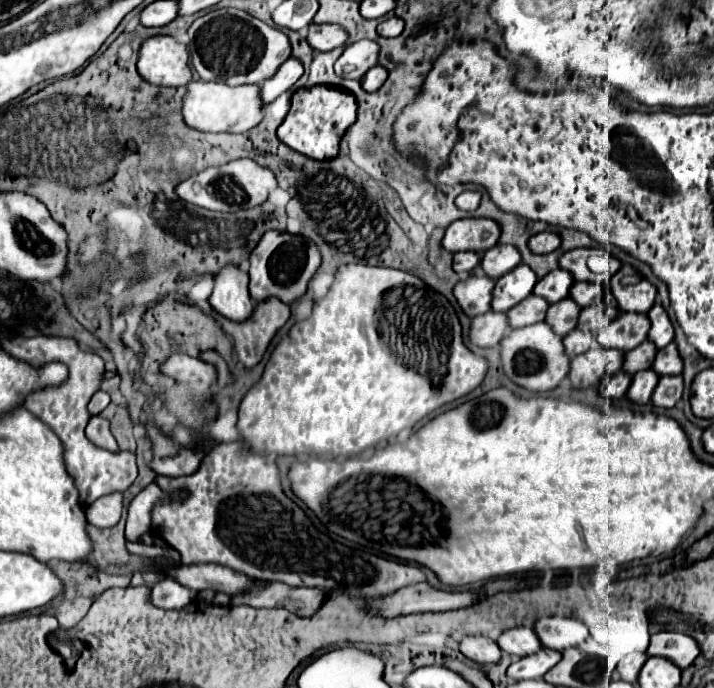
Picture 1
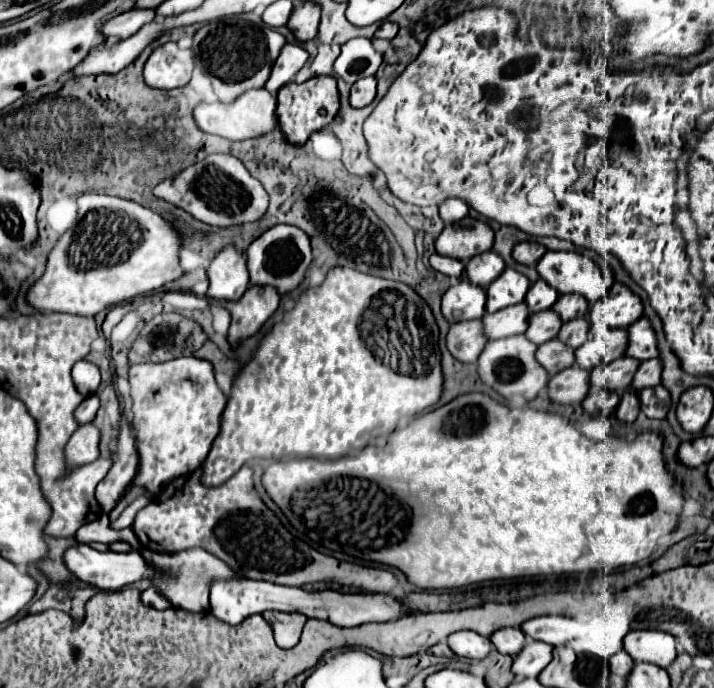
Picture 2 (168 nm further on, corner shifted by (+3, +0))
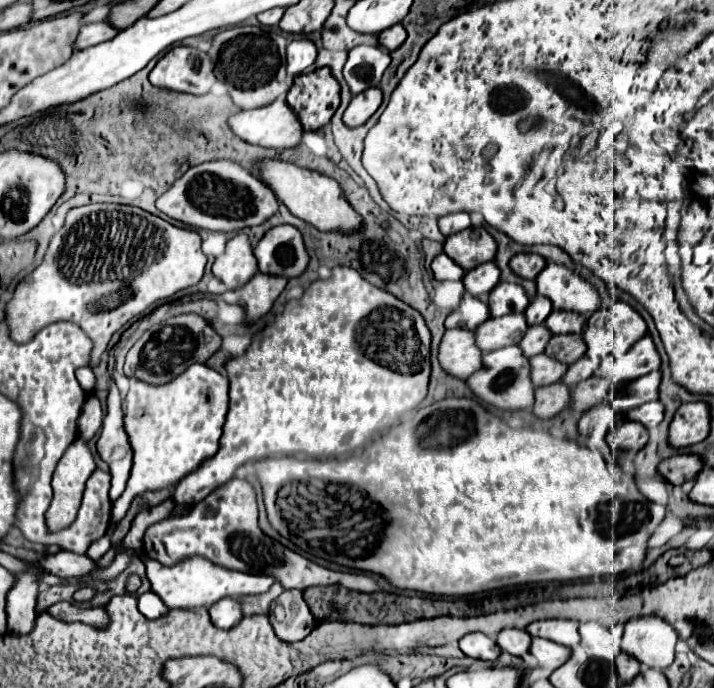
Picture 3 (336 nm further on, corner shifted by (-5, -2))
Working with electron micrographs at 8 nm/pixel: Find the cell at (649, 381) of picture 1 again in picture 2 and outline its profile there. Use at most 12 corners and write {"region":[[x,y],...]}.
{"region":[[631,387],[623,393],[615,415],[631,423],[637,419],[639,397]]}

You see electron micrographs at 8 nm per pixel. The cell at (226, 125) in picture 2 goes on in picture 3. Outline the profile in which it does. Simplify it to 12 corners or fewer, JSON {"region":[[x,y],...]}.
{"region":[[283,99],[233,115],[243,141],[293,149],[303,137]]}

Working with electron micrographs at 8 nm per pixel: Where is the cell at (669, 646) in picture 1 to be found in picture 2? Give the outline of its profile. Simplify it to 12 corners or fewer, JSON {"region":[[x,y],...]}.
{"region":[[665,631],[627,633],[633,661],[667,669],[677,659],[675,637]]}

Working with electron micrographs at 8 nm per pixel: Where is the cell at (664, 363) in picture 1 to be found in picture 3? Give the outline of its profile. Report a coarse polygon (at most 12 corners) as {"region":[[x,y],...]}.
{"region":[[651,371],[617,389],[613,409],[627,413],[657,401],[661,373]]}

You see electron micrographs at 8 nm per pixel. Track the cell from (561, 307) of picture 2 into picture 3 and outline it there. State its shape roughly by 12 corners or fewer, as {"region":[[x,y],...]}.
{"region":[[553,311],[547,329],[553,335],[581,333],[585,317],[573,311]]}

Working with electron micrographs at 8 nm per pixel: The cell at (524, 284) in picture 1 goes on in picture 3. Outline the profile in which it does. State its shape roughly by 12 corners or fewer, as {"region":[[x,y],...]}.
{"region":[[499,283],[489,293],[491,317],[523,313],[523,287]]}

